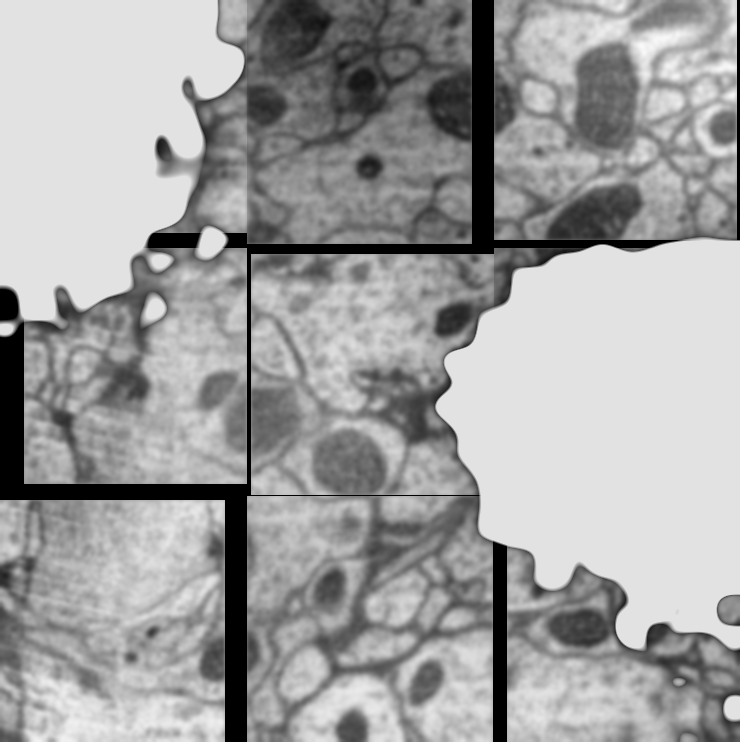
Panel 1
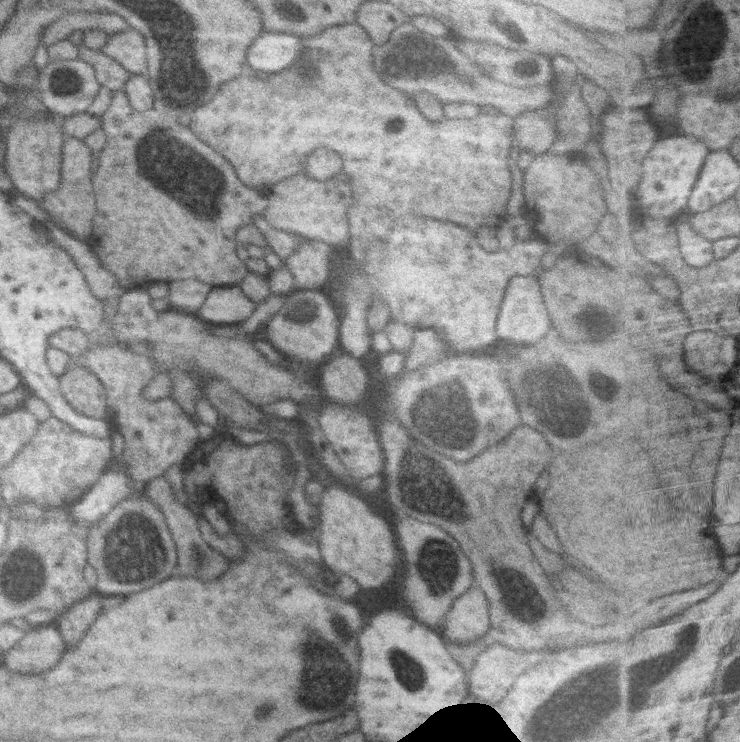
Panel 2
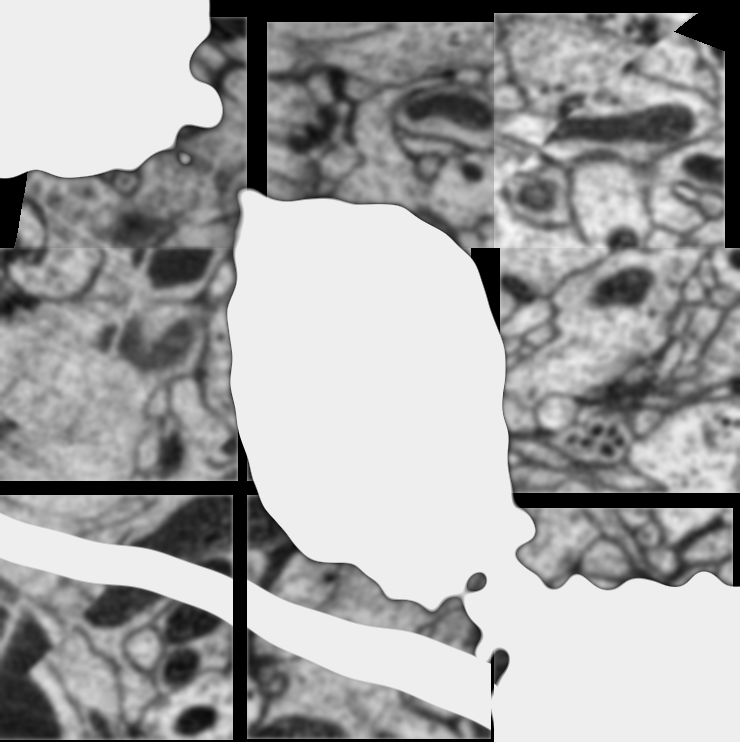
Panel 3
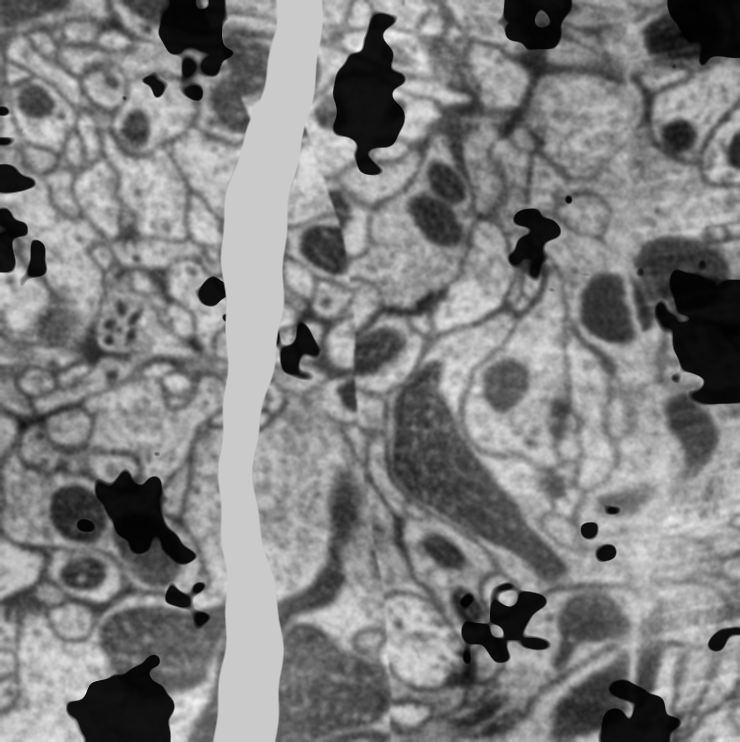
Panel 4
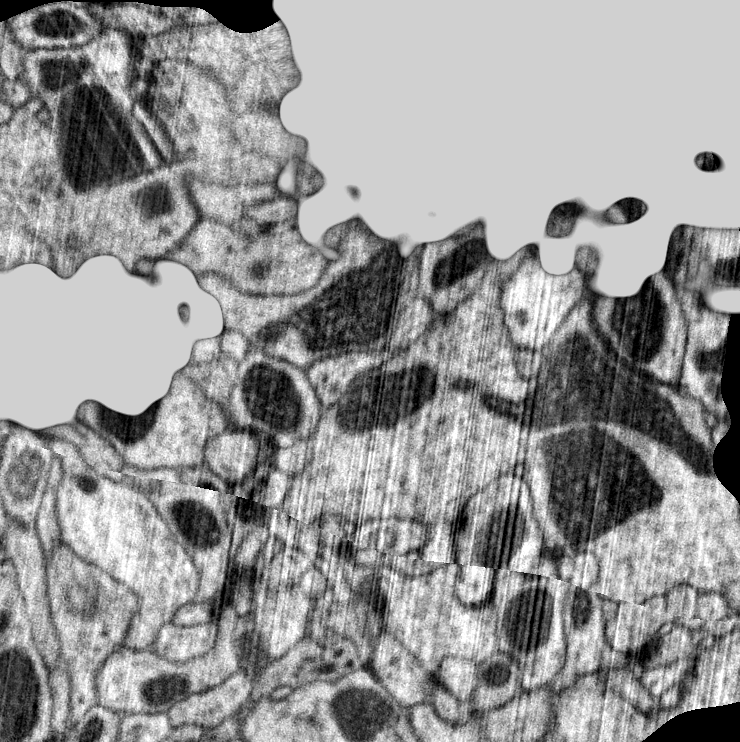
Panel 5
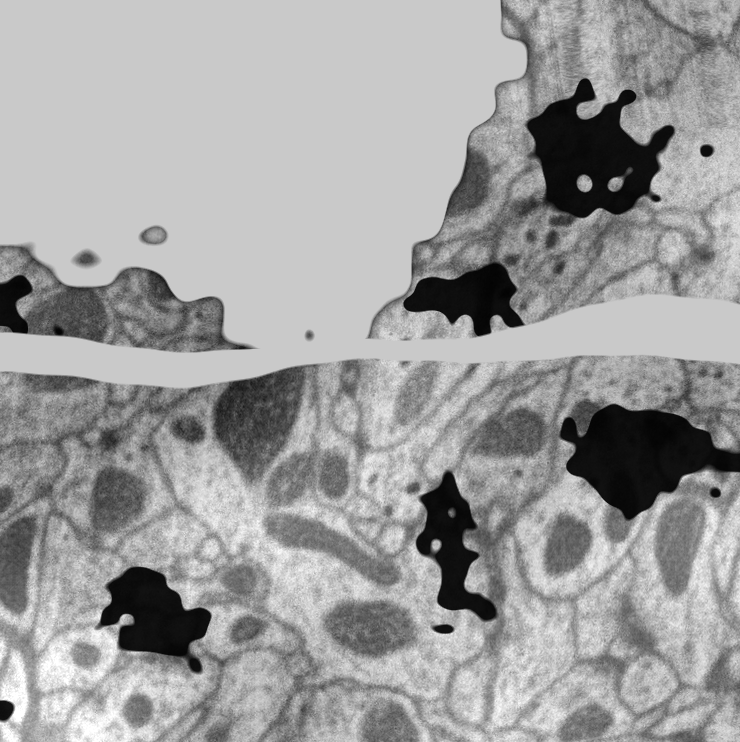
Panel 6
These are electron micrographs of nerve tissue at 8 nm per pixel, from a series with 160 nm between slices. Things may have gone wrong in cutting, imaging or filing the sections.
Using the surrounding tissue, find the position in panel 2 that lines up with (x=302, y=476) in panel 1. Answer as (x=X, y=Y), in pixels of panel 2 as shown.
(x=476, y=430)

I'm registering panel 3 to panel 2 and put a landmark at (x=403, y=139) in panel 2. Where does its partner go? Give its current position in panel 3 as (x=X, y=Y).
(x=455, y=183)

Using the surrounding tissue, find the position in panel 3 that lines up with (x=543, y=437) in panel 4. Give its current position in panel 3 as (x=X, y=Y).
(x=198, y=407)

